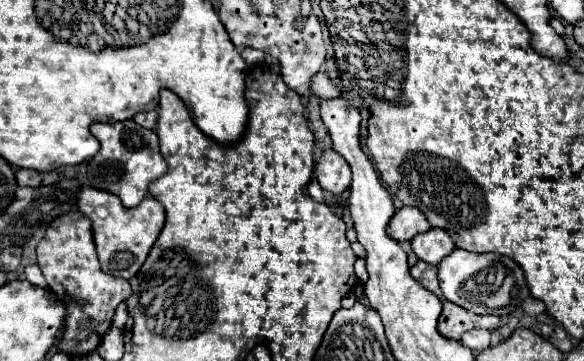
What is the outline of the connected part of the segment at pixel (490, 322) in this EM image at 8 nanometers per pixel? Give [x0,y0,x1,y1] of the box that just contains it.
[439,296,499,340]

